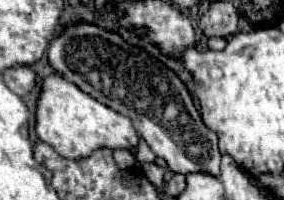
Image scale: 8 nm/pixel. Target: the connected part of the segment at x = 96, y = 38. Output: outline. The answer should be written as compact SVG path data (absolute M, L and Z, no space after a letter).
M80 23L52 39L48 61L54 71L62 73L82 91L110 109L128 115L134 129L168 163L172 173L210 173L220 177L218 137L202 123L188 89L176 73L156 61L148 51L126 43L118 33Z

